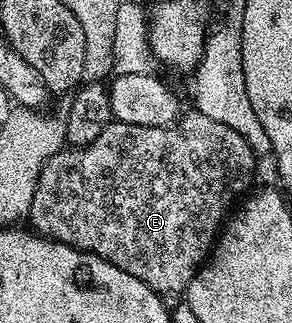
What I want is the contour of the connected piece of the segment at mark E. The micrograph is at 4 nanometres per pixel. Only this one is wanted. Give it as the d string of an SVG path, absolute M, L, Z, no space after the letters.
M199 113L191 114L185 114L171 127L147 127L113 121L106 125L106 129L102 129L102 133L98 133L95 141L90 141L90 145L68 147L54 157L50 157L40 171L32 204L26 216L27 222L32 222L31 230L46 239L56 239L60 243L77 247L79 251L92 251L98 257L118 265L118 269L130 273L130 277L138 277L138 281L142 281L150 290L161 296L169 297L168 295L176 295L179 291L180 294L187 292L190 281L209 258L222 230L222 224L229 214L228 206L232 202L235 204L249 190L247 187L251 185L252 178L256 175L256 162L258 162L256 152L250 149L250 145L246 145L246 137L242 137L242 133L234 133L234 129L230 129L230 125L222 125L222 121L214 121L211 117Z

